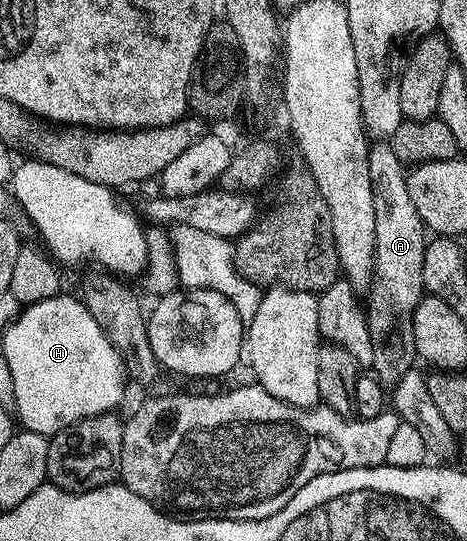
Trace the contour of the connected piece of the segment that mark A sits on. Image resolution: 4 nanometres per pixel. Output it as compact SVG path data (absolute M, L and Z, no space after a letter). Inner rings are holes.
M375 142L370 144L367 153L375 213L375 277L369 289L371 305L369 303L366 308L369 333L373 337L373 365L370 370L382 381L384 388L394 389L405 377L405 373L412 371L417 363L413 317L417 305L425 294L423 278L425 277L425 249L429 242L429 232L423 226L421 213L417 213L417 205L413 205L413 197L409 197L408 172L405 170L405 164L397 157L397 153L393 153L390 142Z

